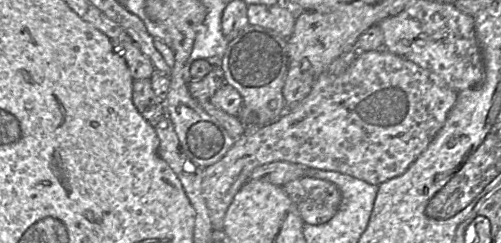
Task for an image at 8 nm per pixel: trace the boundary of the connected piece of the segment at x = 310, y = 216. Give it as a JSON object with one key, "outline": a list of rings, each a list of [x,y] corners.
{"outline":[[[308,176],[282,186],[302,220],[311,225],[329,221],[338,211],[341,192],[332,182]]]}

